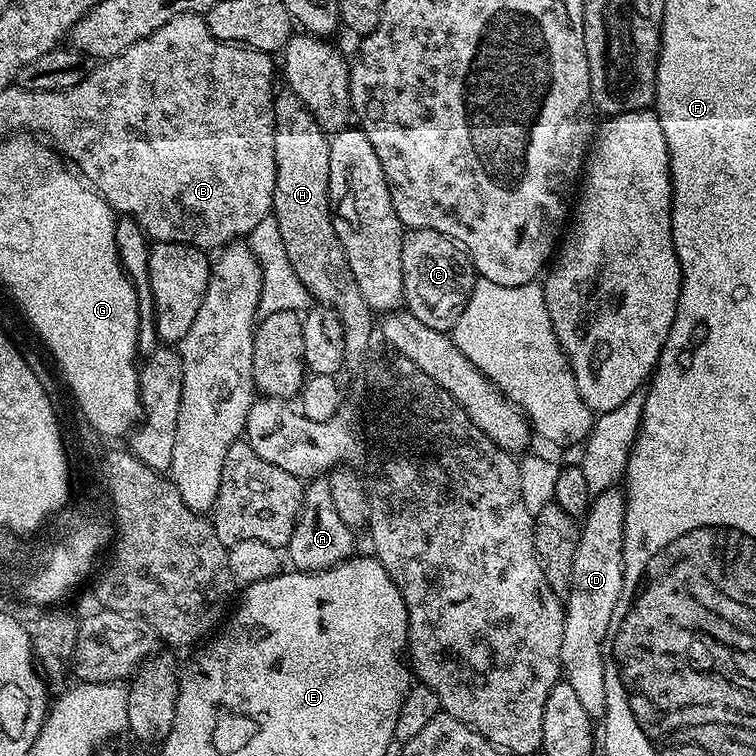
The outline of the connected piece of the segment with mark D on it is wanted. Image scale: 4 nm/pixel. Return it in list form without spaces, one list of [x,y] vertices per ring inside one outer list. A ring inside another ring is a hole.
[[[619,487],[595,493],[588,515],[580,524],[571,586],[564,602],[562,647],[559,650],[561,671],[565,683],[573,687],[581,705],[594,720],[603,717],[605,711],[604,644],[624,577],[625,499],[625,493]]]

